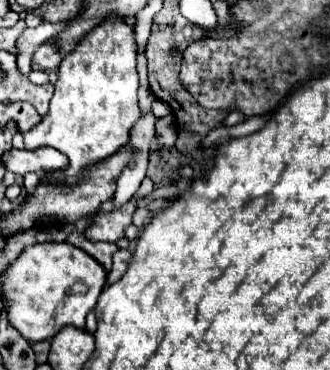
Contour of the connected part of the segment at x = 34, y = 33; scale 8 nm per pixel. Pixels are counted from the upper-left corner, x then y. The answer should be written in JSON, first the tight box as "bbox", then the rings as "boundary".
{"bbox":[17,22,69,76],"boundary":[[[43,22],[43,24],[39,24],[37,28],[25,28],[23,30],[23,34],[19,36],[19,40],[17,40],[17,48],[19,48],[19,58],[17,58],[17,64],[19,64],[19,70],[27,76],[29,72],[27,70],[31,70],[31,56],[33,56],[33,52],[47,40],[47,38],[51,38],[51,34],[57,34],[57,32],[61,32],[65,26],[67,26],[69,22],[59,22],[59,24],[47,24],[47,22]]]}

